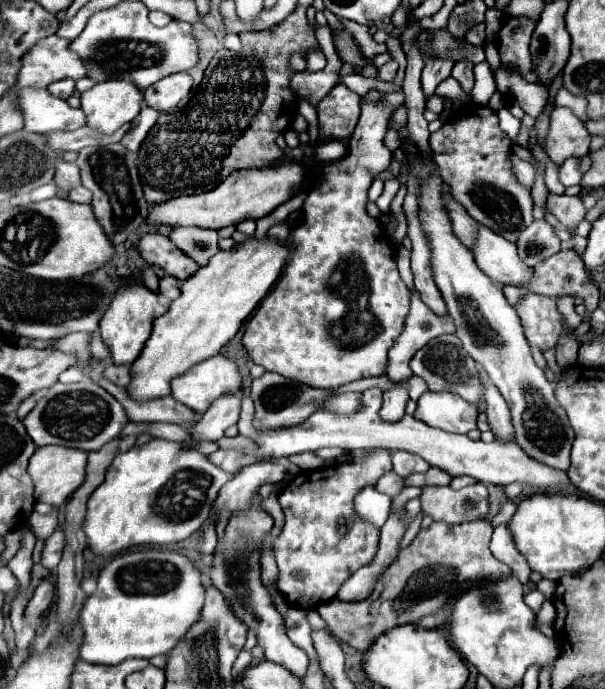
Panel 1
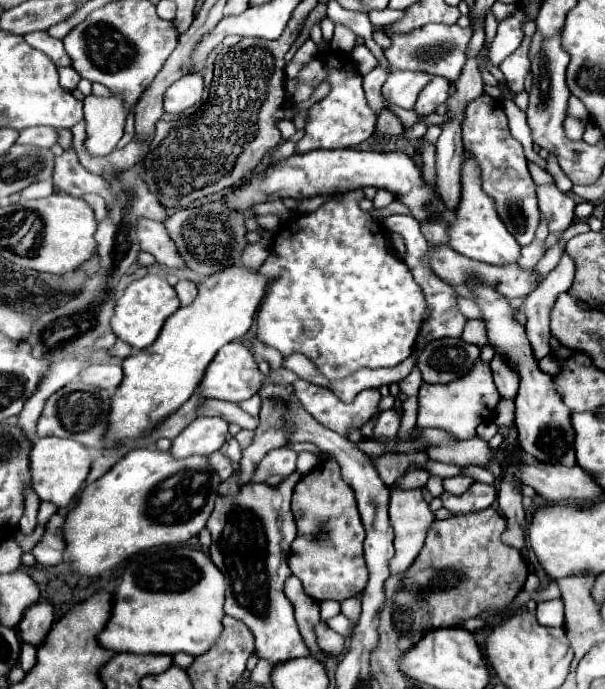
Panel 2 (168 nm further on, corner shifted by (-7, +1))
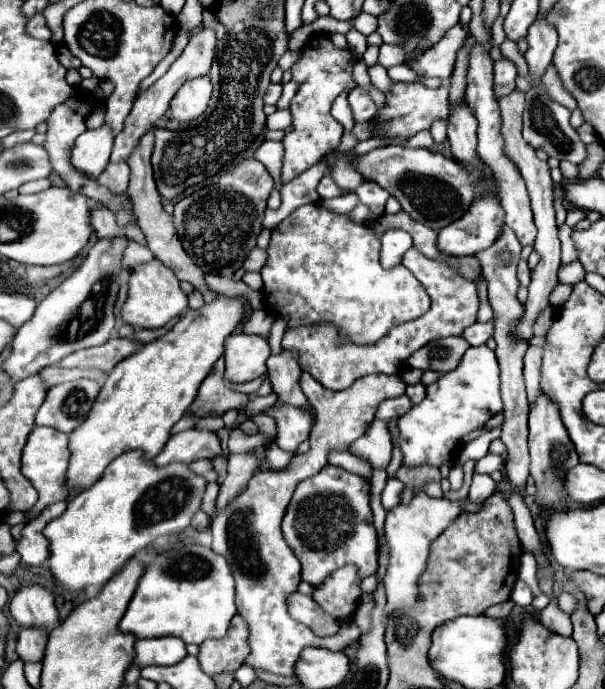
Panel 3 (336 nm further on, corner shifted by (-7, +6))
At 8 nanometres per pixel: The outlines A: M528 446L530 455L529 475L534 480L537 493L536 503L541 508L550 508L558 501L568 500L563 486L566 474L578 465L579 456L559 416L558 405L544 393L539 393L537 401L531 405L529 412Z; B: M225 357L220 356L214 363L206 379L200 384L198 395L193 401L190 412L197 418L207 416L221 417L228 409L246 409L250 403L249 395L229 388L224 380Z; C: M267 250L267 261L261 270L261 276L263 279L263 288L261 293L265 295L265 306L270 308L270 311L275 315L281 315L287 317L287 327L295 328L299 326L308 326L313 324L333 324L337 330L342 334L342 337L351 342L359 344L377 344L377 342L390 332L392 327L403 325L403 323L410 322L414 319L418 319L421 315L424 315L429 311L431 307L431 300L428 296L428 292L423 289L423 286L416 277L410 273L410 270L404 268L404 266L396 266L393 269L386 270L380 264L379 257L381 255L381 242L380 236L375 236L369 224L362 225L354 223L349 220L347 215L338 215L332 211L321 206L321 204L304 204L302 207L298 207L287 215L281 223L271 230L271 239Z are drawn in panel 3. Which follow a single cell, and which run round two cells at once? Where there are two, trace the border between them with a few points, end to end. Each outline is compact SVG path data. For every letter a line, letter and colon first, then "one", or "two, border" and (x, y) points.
A: one
B: one
C: one

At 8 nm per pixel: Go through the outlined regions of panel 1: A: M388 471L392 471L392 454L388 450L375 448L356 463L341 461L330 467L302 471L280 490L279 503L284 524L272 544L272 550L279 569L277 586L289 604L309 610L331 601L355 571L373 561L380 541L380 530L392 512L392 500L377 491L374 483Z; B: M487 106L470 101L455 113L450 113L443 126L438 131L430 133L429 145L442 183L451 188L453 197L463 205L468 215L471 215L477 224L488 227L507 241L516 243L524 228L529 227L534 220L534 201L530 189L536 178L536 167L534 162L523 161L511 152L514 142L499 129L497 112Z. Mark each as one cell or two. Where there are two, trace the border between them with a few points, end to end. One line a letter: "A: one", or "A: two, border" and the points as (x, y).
A: two, border (373, 485), (366, 484), (354, 496), (352, 503), (358, 515), (379, 530)
B: two, border (513, 153), (509, 157), (512, 173), (529, 190)

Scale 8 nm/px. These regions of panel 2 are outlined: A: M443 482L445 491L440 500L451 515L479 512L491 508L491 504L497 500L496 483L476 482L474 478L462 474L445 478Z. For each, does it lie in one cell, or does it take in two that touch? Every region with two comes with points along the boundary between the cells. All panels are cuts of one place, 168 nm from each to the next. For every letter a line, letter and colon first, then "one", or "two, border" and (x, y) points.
A: two, border (475, 481), (458, 495), (444, 491)

